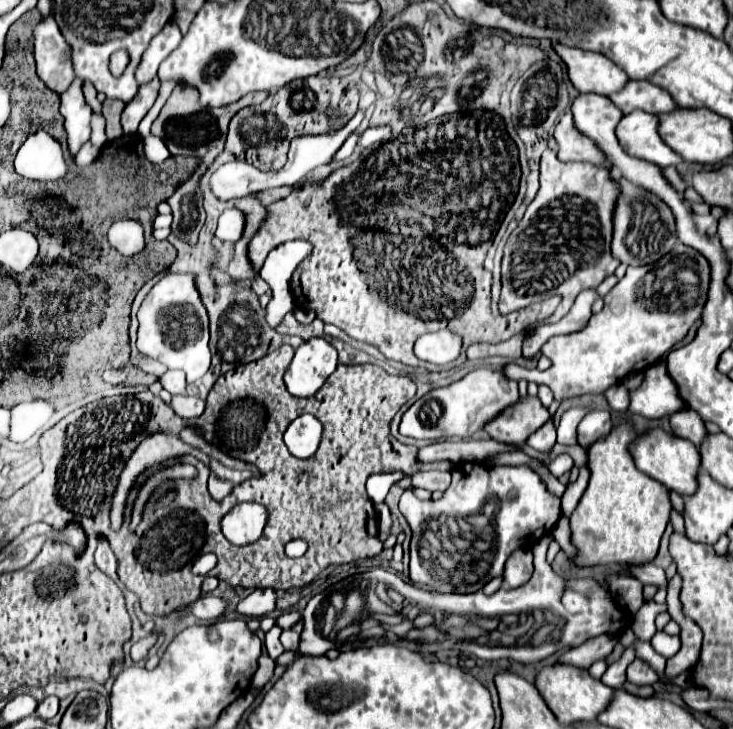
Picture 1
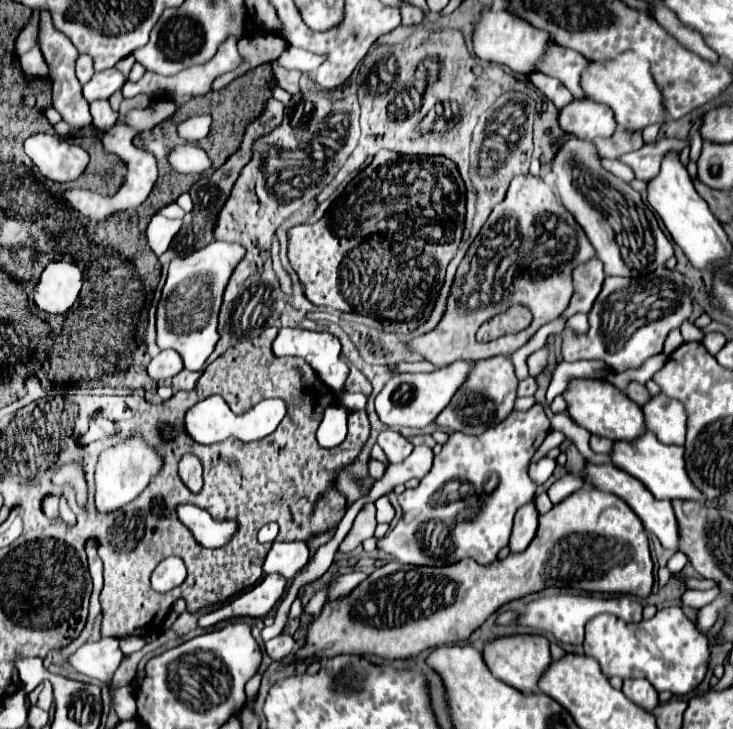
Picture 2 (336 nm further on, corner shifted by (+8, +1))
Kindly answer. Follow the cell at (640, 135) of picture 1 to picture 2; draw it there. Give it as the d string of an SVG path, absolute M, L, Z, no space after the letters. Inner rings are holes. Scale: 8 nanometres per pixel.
M574 100L560 112L560 126L580 140L608 138L616 132L616 120L612 108L596 104L594 100Z

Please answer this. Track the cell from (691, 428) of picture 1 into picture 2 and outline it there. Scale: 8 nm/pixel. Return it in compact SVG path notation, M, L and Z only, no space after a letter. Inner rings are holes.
M632 382L630 386L628 386L628 390L626 390L626 396L630 398L630 400L634 400L638 406L644 406L652 396L648 394L648 390L646 390L646 386L642 386L642 384L638 384L638 382Z

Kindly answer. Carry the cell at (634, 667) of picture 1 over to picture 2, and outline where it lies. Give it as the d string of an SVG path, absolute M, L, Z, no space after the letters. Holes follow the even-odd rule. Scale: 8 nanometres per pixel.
M628 678L624 680L622 692L636 704L640 704L642 708L654 710L658 706L658 692L652 688L652 684L648 684L648 680L644 678Z

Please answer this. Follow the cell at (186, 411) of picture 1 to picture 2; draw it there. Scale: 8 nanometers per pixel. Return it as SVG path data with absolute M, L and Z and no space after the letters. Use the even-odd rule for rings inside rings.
M182 370L180 374L174 376L174 380L172 380L172 390L174 390L174 392L180 392L180 390L192 392L194 386L196 386L196 382L198 382L198 378L200 378L200 376L196 376L196 372Z

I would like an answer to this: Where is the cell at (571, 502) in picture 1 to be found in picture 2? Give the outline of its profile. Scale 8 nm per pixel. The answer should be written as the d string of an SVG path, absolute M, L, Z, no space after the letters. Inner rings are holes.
M566 474L560 480L556 480L550 488L548 488L548 496L552 500L552 504L562 502L566 496L570 496L572 492L576 492L578 488L584 486L584 478L582 476L574 476L574 474Z

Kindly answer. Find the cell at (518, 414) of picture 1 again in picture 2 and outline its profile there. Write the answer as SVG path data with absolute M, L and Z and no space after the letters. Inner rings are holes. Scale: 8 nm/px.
M492 356L488 360L478 360L474 364L476 368L472 370L472 376L468 376L464 388L456 392L456 396L452 398L452 404L448 404L444 412L440 412L440 416L436 418L436 424L452 428L456 432L480 436L488 428L500 424L514 410L518 378L514 374L514 364L508 356Z

